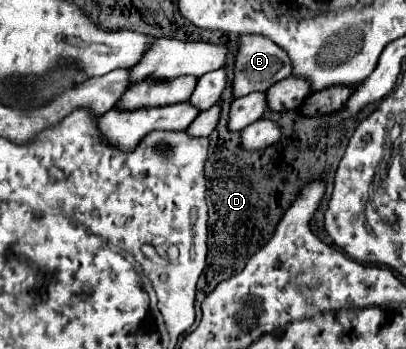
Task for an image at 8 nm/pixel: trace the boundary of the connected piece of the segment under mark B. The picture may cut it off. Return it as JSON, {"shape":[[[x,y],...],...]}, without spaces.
{"shape":[[[239,36],[239,50],[233,68],[233,96],[241,98],[251,92],[265,92],[269,86],[291,76],[291,60],[285,50],[263,36]]]}

